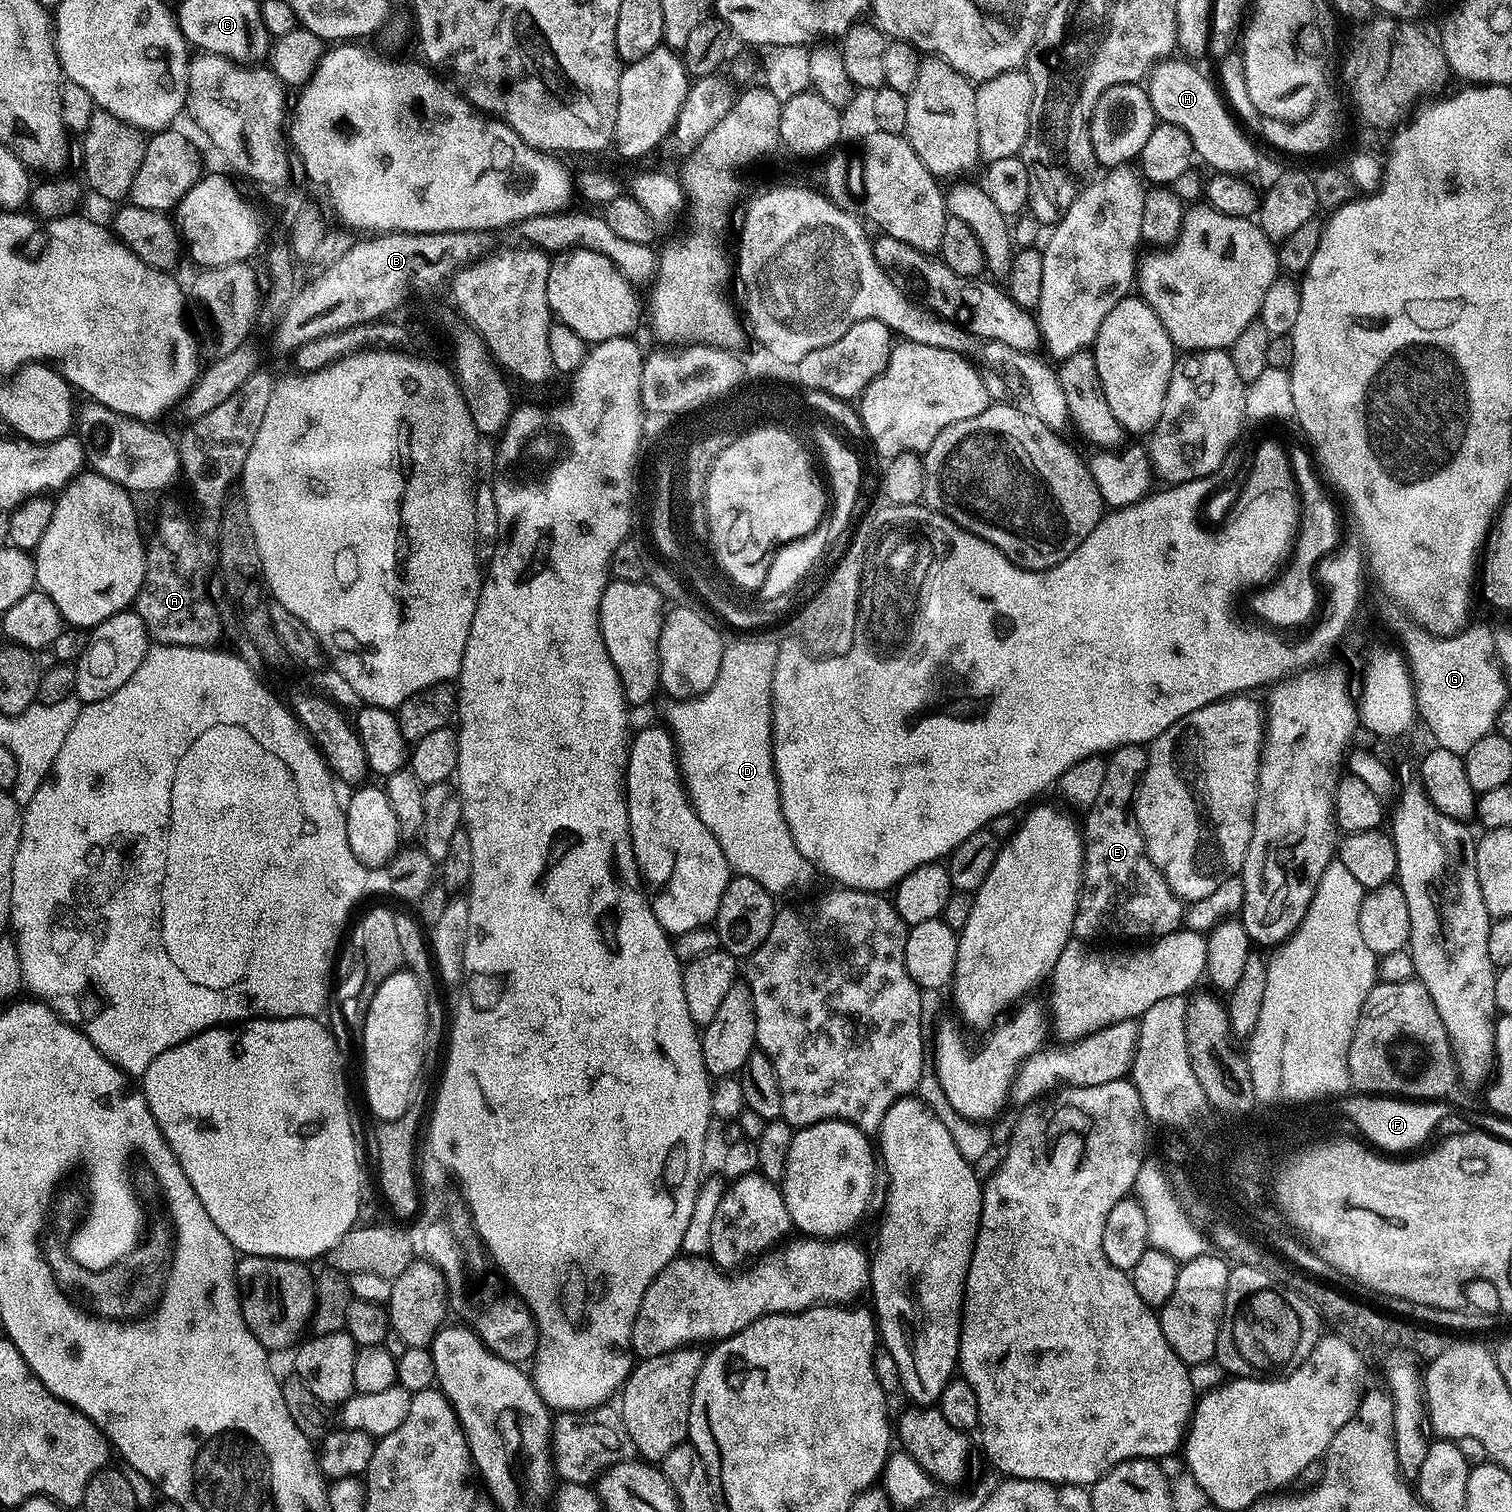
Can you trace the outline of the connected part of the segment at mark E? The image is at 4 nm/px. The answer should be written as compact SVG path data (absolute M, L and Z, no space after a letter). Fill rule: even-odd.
M1127 744L1112 749L1107 757L1106 779L1098 793L1094 806L1086 813L1088 821L1082 824L1084 841L1084 875L1080 882L1080 897L1076 903L1073 933L1085 942L1095 941L1095 936L1166 936L1181 931L1185 923L1185 905L1179 896L1170 890L1166 878L1154 866L1144 848L1142 830L1136 821L1134 801L1136 787L1139 786L1148 765L1148 748L1142 744Z

